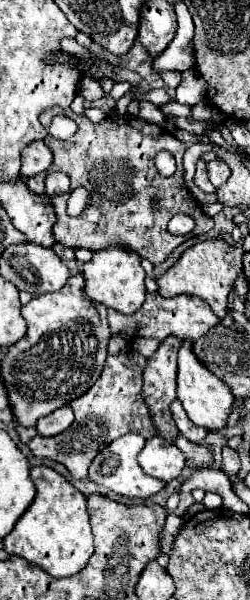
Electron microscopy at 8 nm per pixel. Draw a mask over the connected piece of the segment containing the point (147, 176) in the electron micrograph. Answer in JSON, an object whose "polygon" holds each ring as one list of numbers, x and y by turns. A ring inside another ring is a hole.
{"polygon":[[45,110,41,114,41,124,49,128,53,116,63,114,77,122,77,132,69,140,57,140,53,136,45,136,45,144,51,148,55,162,51,166,53,172,65,172,71,178,71,190,83,186,91,194,91,204,79,218,71,218,67,214,67,198,69,194,59,194,51,198,51,204,57,212,57,226,53,226,53,234,57,234,57,242,69,248,89,248,103,250,107,246,123,244,135,250,141,258,159,266,169,258,169,254,189,238,203,236,213,228,213,220,201,210,199,202,189,194,183,182,183,164,181,158,185,154,185,144,169,134,165,128,147,124,145,120,125,114,125,116,107,116,103,122,93,124,85,114,75,114,71,110],[161,150,169,150,177,160,177,170,173,176,165,178,155,168,155,156],[173,214,189,214,195,218,197,228,187,236,173,236,167,230,167,222]]}

